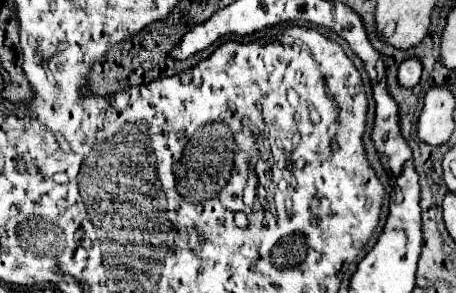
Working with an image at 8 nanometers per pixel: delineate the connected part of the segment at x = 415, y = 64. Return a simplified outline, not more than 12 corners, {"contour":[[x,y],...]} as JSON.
{"contour":[[408,57],[398,69],[398,83],[414,87],[422,75],[422,61]]}

